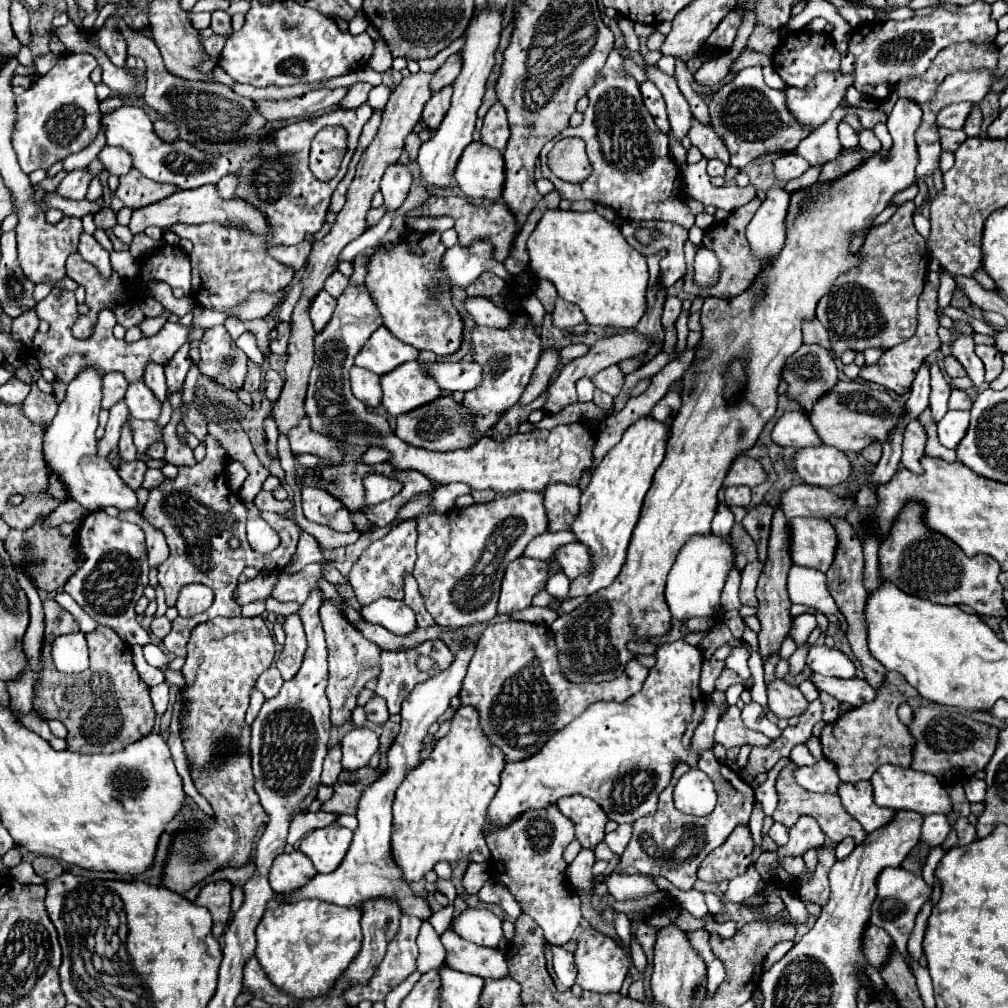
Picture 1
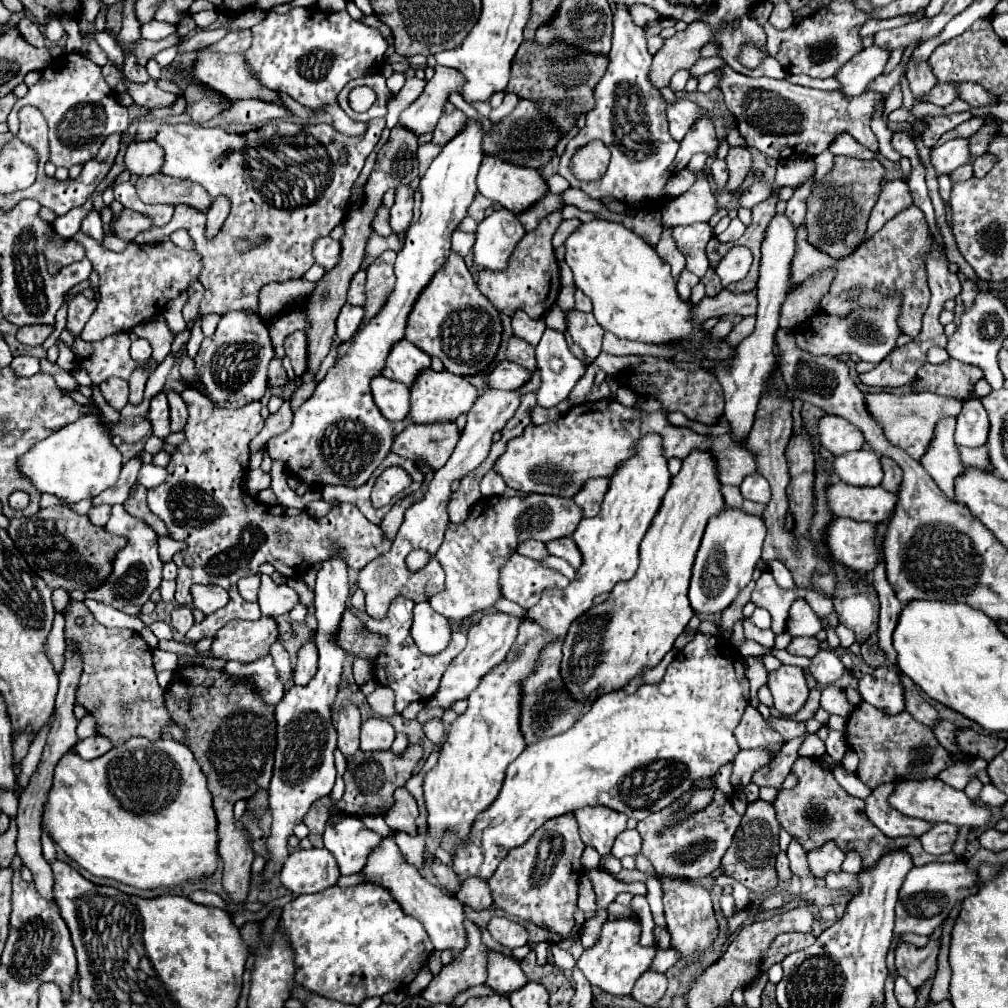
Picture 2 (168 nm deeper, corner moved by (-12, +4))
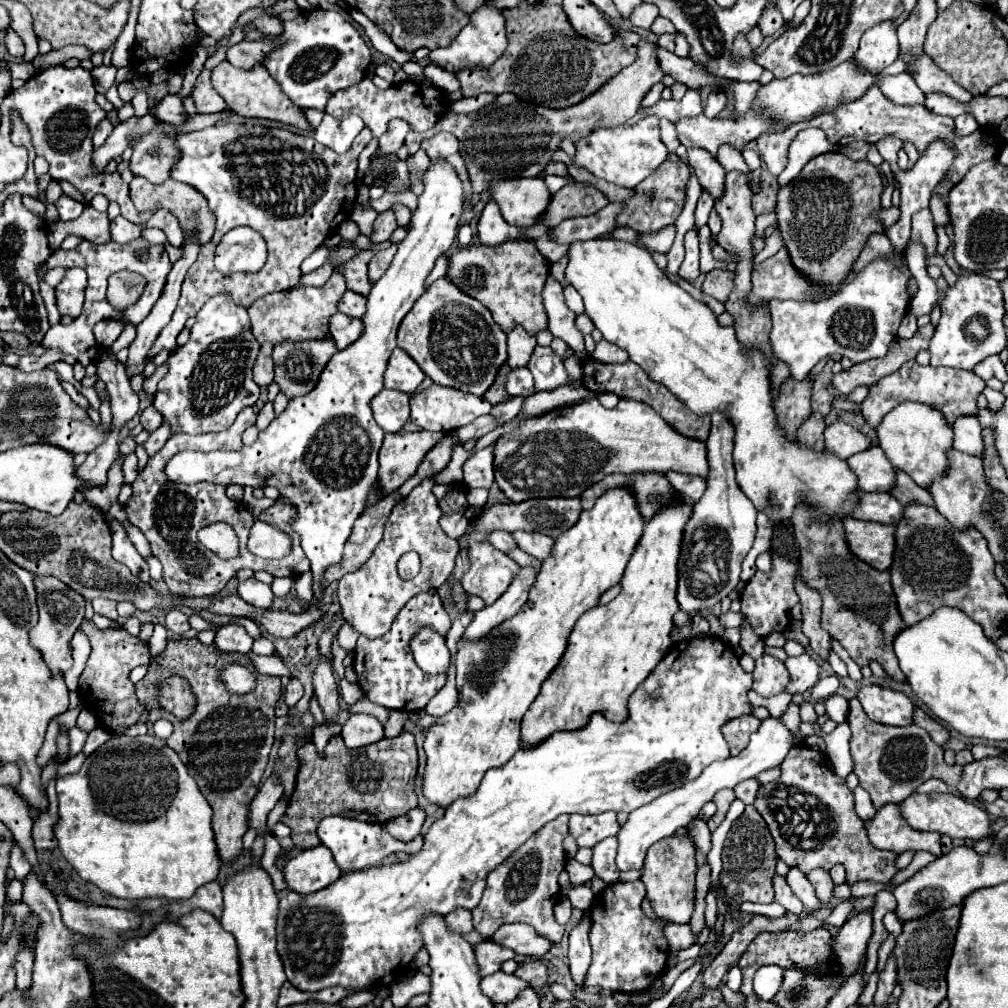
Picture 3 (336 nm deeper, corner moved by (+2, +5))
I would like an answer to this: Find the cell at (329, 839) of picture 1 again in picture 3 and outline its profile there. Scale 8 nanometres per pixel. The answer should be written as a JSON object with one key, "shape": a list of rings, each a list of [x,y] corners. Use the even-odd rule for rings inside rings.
{"shape":[[[340,815],[324,817],[320,821],[320,825],[318,825],[318,837],[332,851],[336,863],[340,865],[340,869],[344,873],[360,871],[360,869],[366,869],[366,867],[374,867],[384,857],[388,857],[388,855],[392,855],[396,851],[404,851],[404,853],[412,855],[412,853],[418,853],[420,847],[422,847],[422,835],[416,835],[416,839],[404,843],[400,839],[394,839],[390,833],[386,833],[382,825],[366,823],[366,821],[356,821],[356,819],[340,817]]]}

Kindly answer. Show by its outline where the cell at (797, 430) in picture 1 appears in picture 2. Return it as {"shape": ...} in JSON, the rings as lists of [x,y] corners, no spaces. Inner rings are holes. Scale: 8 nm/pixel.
{"shape":[[[824,414],[818,420],[818,440],[832,454],[844,454],[864,446],[864,436],[854,424],[830,414]]]}

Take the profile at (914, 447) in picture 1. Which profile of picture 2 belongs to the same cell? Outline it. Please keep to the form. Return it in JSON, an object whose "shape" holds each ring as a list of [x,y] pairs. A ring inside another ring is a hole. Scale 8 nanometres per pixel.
{"shape":[[[942,418],[942,422],[938,422],[934,430],[934,438],[926,454],[920,460],[932,480],[942,488],[942,492],[950,500],[954,500],[954,478],[964,470],[954,444],[954,426],[956,418]]]}

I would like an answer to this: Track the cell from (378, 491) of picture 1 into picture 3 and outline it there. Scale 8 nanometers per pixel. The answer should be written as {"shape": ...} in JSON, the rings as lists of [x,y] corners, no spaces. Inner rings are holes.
{"shape":[[[246,407],[238,415],[236,423],[226,431],[202,433],[202,435],[172,435],[170,441],[160,449],[160,453],[156,453],[148,461],[146,469],[132,483],[134,493],[124,507],[126,517],[132,525],[136,525],[146,535],[154,557],[158,557],[158,561],[162,563],[162,575],[164,575],[164,581],[166,581],[170,593],[186,595],[186,597],[216,595],[226,587],[226,583],[242,567],[250,567],[252,571],[270,571],[274,577],[298,577],[300,573],[308,571],[308,557],[304,557],[304,551],[300,549],[300,537],[296,537],[296,533],[292,531],[292,517],[296,517],[296,509],[292,505],[286,505],[282,501],[274,501],[274,505],[268,507],[260,515],[262,521],[276,525],[280,531],[288,533],[292,539],[292,553],[288,557],[266,561],[266,559],[252,555],[246,547],[250,527],[254,525],[254,517],[250,515],[250,511],[240,501],[228,499],[222,485],[212,485],[212,483],[180,485],[180,483],[168,481],[168,477],[164,475],[164,465],[178,451],[184,451],[184,449],[186,451],[214,451],[214,449],[230,449],[232,451],[232,449],[240,449],[242,447],[240,437],[244,433],[244,429],[248,429],[254,423],[256,423],[256,413],[252,407]],[[216,521],[224,521],[224,523],[232,525],[232,529],[236,531],[236,535],[240,539],[240,547],[242,547],[240,557],[230,559],[230,561],[222,561],[222,559],[218,559],[218,555],[208,551],[204,545],[198,545],[196,533],[202,527],[216,523]]]}

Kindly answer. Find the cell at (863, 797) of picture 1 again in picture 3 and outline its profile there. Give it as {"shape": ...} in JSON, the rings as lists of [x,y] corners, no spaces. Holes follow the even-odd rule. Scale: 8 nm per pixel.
{"shape":[[[884,805],[876,811],[876,817],[868,823],[868,837],[874,847],[892,851],[896,855],[904,851],[930,851],[932,855],[940,857],[940,835],[938,833],[924,833],[912,829],[898,805]]]}

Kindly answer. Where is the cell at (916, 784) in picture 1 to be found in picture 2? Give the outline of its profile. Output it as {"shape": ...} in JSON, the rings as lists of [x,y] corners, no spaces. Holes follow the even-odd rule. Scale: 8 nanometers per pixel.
{"shape":[[[926,778],[926,780],[902,780],[896,782],[894,794],[890,796],[890,806],[900,810],[906,816],[922,818],[928,822],[950,822],[954,826],[968,826],[978,828],[990,822],[988,808],[974,804],[962,790],[956,790],[944,784],[940,778]]]}

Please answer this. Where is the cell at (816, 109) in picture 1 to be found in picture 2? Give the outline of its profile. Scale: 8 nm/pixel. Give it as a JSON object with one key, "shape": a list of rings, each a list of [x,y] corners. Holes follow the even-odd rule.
{"shape":[[[870,46],[870,48],[864,48],[862,52],[858,52],[834,76],[840,82],[838,92],[846,94],[848,98],[864,94],[868,90],[870,82],[882,74],[888,56],[890,54],[886,50],[880,50],[876,46]]]}

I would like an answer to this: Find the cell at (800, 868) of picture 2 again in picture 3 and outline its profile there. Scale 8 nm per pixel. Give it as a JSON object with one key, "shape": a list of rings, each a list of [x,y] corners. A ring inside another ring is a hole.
{"shape":[[[790,869],[786,881],[788,881],[790,889],[794,891],[794,895],[804,903],[804,907],[806,907],[810,913],[822,909],[822,903],[820,903],[820,899],[816,897],[816,893],[814,893],[810,881],[808,881],[798,869]]]}

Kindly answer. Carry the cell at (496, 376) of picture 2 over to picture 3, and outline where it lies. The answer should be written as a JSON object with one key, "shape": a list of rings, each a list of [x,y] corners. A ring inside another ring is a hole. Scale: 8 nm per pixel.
{"shape":[[[524,367],[524,369],[512,369],[510,371],[506,389],[512,397],[528,397],[528,395],[536,393],[536,389],[532,389],[532,385],[534,385],[532,373]]]}

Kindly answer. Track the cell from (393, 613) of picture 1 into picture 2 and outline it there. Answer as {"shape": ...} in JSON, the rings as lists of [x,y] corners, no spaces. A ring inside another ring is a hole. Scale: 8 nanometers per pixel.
{"shape":[[[428,602],[416,604],[412,616],[414,616],[414,620],[412,620],[410,634],[416,642],[416,646],[424,654],[442,652],[450,640],[450,632],[452,632],[450,622],[444,616],[440,616],[438,612],[434,612]]]}

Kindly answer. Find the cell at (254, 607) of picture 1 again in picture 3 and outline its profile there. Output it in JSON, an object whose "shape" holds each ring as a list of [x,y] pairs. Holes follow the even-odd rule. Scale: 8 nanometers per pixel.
{"shape":[[[246,579],[246,581],[240,581],[238,583],[238,595],[246,601],[246,603],[250,603],[250,605],[254,605],[254,607],[260,607],[260,609],[270,609],[270,605],[272,605],[272,589],[268,587],[268,585],[264,585],[264,583],[260,583],[258,579]]]}

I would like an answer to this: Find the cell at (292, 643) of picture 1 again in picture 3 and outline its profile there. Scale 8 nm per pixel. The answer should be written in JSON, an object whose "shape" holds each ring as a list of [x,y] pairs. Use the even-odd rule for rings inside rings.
{"shape":[[[290,679],[288,687],[286,687],[286,693],[284,693],[284,703],[286,703],[288,707],[294,707],[294,705],[300,701],[302,693],[304,693],[302,683],[300,683],[298,679]]]}

